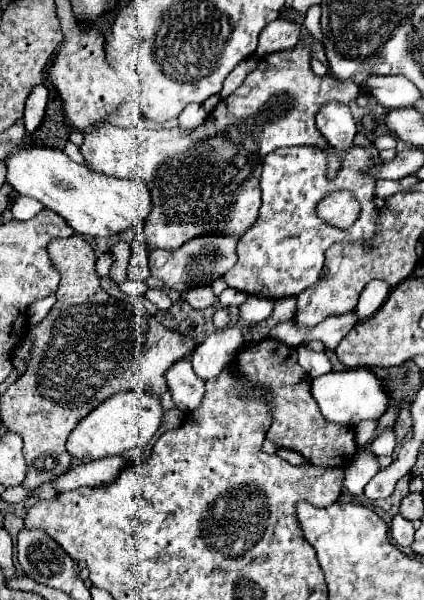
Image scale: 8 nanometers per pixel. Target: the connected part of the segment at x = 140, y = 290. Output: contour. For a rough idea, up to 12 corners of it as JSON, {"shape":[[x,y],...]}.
{"shape":[[131,280],[119,284],[119,290],[131,298],[145,298],[147,284]]}

